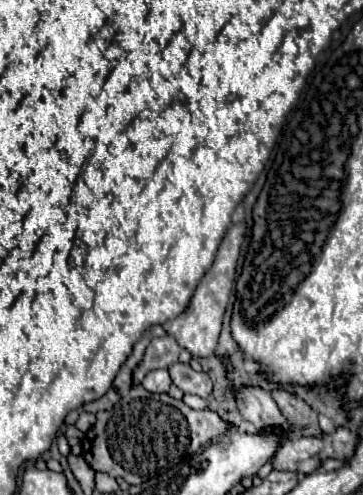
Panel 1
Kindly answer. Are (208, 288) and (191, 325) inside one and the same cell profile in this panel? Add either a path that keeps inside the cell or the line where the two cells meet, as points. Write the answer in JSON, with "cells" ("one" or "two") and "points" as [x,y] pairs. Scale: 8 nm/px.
{"cells":"one","points":[[196,306]]}

